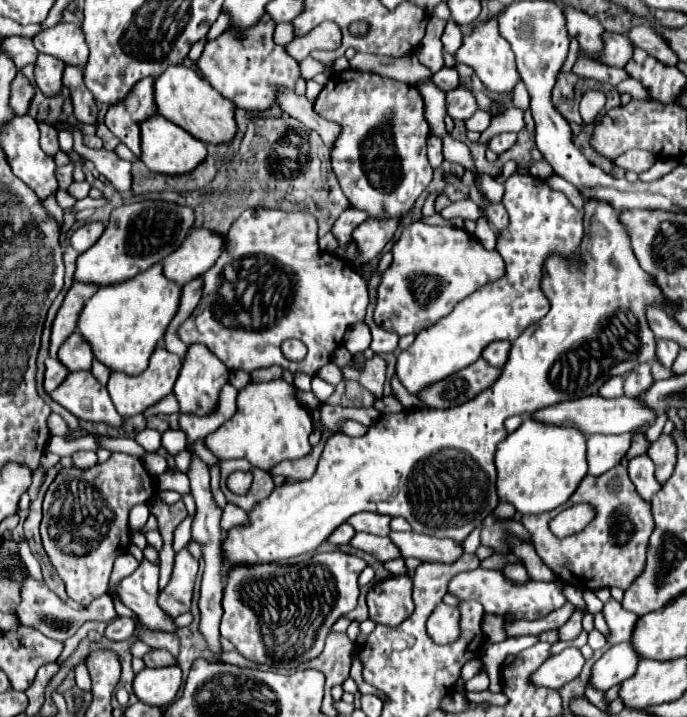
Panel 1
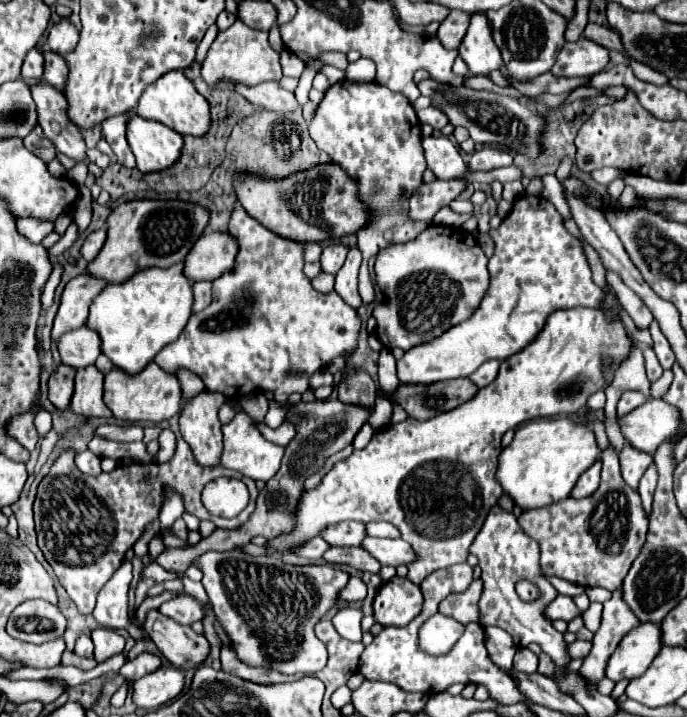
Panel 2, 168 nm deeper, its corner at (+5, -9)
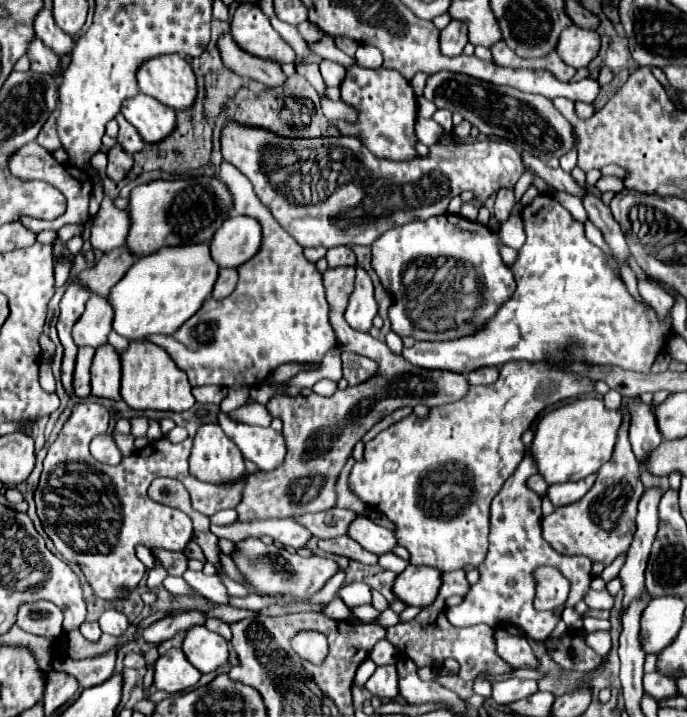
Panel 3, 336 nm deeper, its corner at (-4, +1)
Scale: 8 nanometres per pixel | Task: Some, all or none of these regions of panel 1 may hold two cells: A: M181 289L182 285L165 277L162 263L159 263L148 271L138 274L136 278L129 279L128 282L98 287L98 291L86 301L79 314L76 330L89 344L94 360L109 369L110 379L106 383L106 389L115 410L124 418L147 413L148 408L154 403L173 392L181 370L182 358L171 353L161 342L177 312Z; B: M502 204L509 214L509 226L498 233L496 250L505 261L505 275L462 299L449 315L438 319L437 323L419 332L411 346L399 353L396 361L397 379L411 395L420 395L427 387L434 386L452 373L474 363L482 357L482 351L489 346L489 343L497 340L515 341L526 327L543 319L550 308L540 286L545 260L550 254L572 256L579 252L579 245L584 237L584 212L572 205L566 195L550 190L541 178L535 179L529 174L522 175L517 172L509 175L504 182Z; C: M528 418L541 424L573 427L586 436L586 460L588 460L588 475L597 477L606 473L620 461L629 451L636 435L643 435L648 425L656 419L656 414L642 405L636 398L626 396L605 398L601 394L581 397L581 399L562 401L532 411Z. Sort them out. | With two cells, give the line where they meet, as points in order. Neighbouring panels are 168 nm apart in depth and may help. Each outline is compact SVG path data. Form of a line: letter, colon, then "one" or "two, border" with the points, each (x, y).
A: two, border (160, 342), (152, 351), (148, 364), (142, 371), (136, 374), (110, 372)
B: one
C: two, border (647, 425), (620, 433), (596, 433), (587, 439)

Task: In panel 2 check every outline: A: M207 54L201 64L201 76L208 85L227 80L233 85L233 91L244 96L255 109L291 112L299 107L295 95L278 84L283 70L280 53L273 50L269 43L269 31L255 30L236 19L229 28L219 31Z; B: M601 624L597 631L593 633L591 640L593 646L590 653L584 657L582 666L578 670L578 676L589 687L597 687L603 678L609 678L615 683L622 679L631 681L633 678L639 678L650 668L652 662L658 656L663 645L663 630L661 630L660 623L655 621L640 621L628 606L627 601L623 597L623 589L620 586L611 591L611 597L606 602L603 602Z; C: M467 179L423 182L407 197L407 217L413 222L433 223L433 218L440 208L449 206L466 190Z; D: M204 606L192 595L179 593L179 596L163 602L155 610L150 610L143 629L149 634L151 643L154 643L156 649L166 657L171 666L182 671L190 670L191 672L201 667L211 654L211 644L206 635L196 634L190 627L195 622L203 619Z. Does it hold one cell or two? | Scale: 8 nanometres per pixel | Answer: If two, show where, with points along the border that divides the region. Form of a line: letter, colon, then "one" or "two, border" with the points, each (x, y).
A: two, border (277, 81), (268, 80), (254, 84), (234, 82), (232, 84)
B: two, border (641, 621), (619, 641), (609, 656), (605, 667), (606, 677)
C: one
D: two, border (156, 609), (178, 623), (189, 626)

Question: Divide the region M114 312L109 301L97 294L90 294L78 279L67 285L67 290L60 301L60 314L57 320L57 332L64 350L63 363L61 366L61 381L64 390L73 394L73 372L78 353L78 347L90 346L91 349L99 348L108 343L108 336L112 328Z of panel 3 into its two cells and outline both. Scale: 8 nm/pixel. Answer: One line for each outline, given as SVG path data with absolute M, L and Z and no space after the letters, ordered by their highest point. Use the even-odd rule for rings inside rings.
M78 279L67 285L67 290L60 301L60 314L57 320L57 332L64 350L61 366L61 381L64 390L73 394L73 372L78 353L78 347L72 337L72 329L78 318L83 315L87 299L90 297L88 288L84 287Z
M90 294L83 315L73 326L72 337L77 347L99 348L108 343L114 312L109 301L97 294Z

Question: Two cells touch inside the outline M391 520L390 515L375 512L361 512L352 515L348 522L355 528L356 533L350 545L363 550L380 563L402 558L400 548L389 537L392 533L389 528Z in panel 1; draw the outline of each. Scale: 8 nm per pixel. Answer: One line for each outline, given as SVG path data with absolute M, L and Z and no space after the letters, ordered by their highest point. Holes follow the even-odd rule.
M361 512L352 515L348 522L355 528L355 532L365 532L378 536L389 536L392 533L389 528L390 515L377 514L375 512Z
M356 532L353 539L351 539L350 545L363 550L364 553L371 555L380 563L402 558L400 548L397 547L397 544L393 543L392 538L389 536Z

